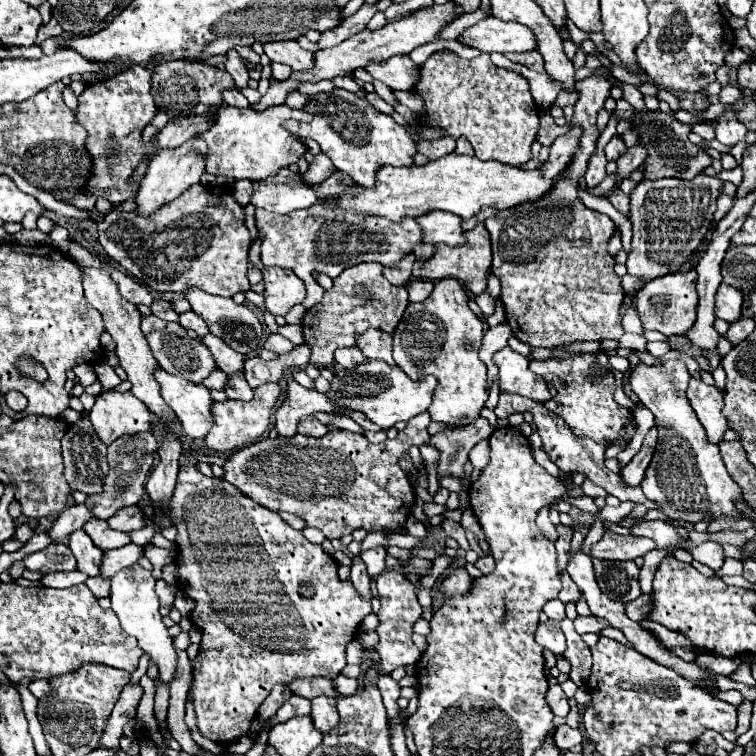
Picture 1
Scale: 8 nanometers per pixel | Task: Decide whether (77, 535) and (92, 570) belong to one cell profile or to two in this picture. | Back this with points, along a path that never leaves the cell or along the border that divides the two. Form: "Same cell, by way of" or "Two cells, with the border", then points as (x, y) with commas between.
Same cell, by way of (87, 558)

